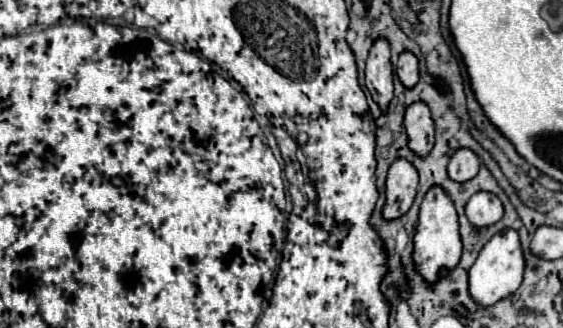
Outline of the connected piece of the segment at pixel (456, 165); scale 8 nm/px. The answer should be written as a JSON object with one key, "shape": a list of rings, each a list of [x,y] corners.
{"shape":[[[459,148],[453,154],[453,158],[451,158],[449,166],[447,166],[449,178],[455,180],[455,182],[467,182],[467,180],[471,180],[477,174],[479,164],[481,164],[481,160],[477,158],[477,154],[473,150]]]}

